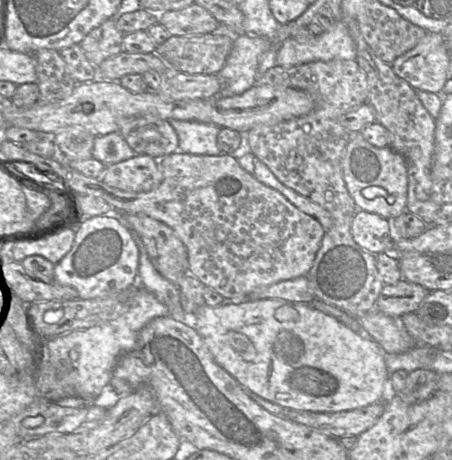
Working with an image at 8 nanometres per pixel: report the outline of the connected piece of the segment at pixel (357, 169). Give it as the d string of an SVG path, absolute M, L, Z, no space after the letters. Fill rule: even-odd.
M360 132L350 133L350 140L342 161L342 172L357 210L375 213L390 221L406 212L407 165L404 157L391 147L377 148L368 143Z

